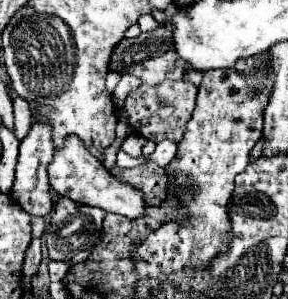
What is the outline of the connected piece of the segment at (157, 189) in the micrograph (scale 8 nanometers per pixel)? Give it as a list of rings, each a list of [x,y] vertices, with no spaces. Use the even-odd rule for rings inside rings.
[[[145,162],[135,168],[113,166],[111,174],[123,182],[137,186],[145,194],[149,206],[159,206],[167,196],[167,170],[155,162]]]

